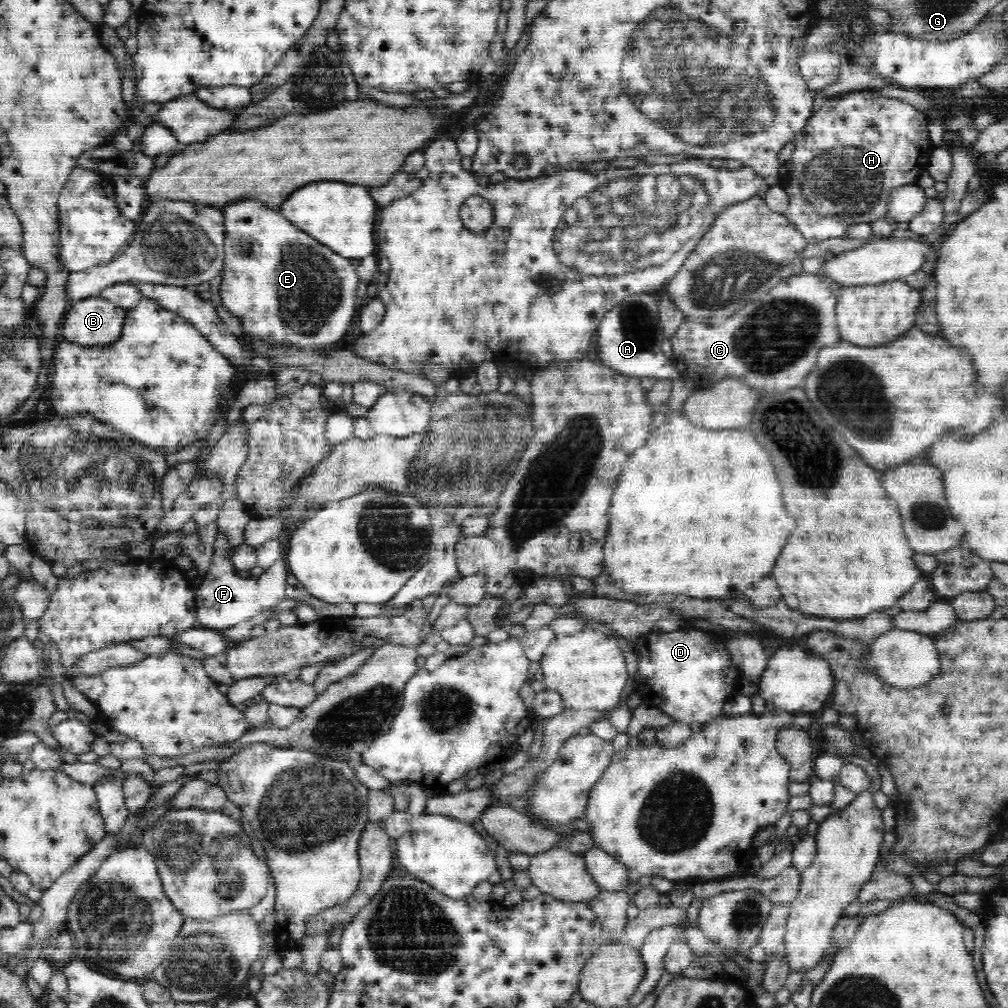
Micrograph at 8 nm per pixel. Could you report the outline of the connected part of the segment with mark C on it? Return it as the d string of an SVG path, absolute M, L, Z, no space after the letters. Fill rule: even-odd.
M802 271L792 275L770 289L768 294L747 303L744 308L720 324L709 325L685 319L678 330L668 338L673 346L670 359L679 374L696 381L697 388L711 386L722 378L740 377L748 386L760 390L764 396L784 394L784 390L794 386L798 388L806 380L822 349L842 340L835 317L835 306L842 289L843 284L819 273L809 274Z

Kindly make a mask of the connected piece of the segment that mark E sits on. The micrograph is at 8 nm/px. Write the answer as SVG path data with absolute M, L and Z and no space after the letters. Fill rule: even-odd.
M242 198L234 199L233 202L226 204L224 210L224 218L226 218L226 262L224 262L224 282L220 286L219 294L222 296L221 301L223 305L234 314L238 316L238 320L242 322L242 330L250 333L252 337L262 339L268 345L280 345L282 349L304 349L312 350L312 348L320 348L326 344L334 344L338 342L350 328L352 320L354 320L354 308L356 308L356 288L358 288L358 274L356 273L356 266L350 263L350 259L336 254L331 248L324 244L320 244L310 234L306 234L297 226L294 226L287 218L283 217L282 212L278 212L276 207L264 206L256 198Z

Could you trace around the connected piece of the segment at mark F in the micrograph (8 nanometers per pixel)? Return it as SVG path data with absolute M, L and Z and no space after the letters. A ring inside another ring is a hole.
M215 555L212 567L206 572L206 576L202 578L202 582L196 590L198 625L222 632L240 622L251 620L254 616L264 613L264 610L276 608L286 597L284 590L286 590L288 571L286 558L282 558L274 566L265 569L259 577L244 578L240 577L231 558Z

